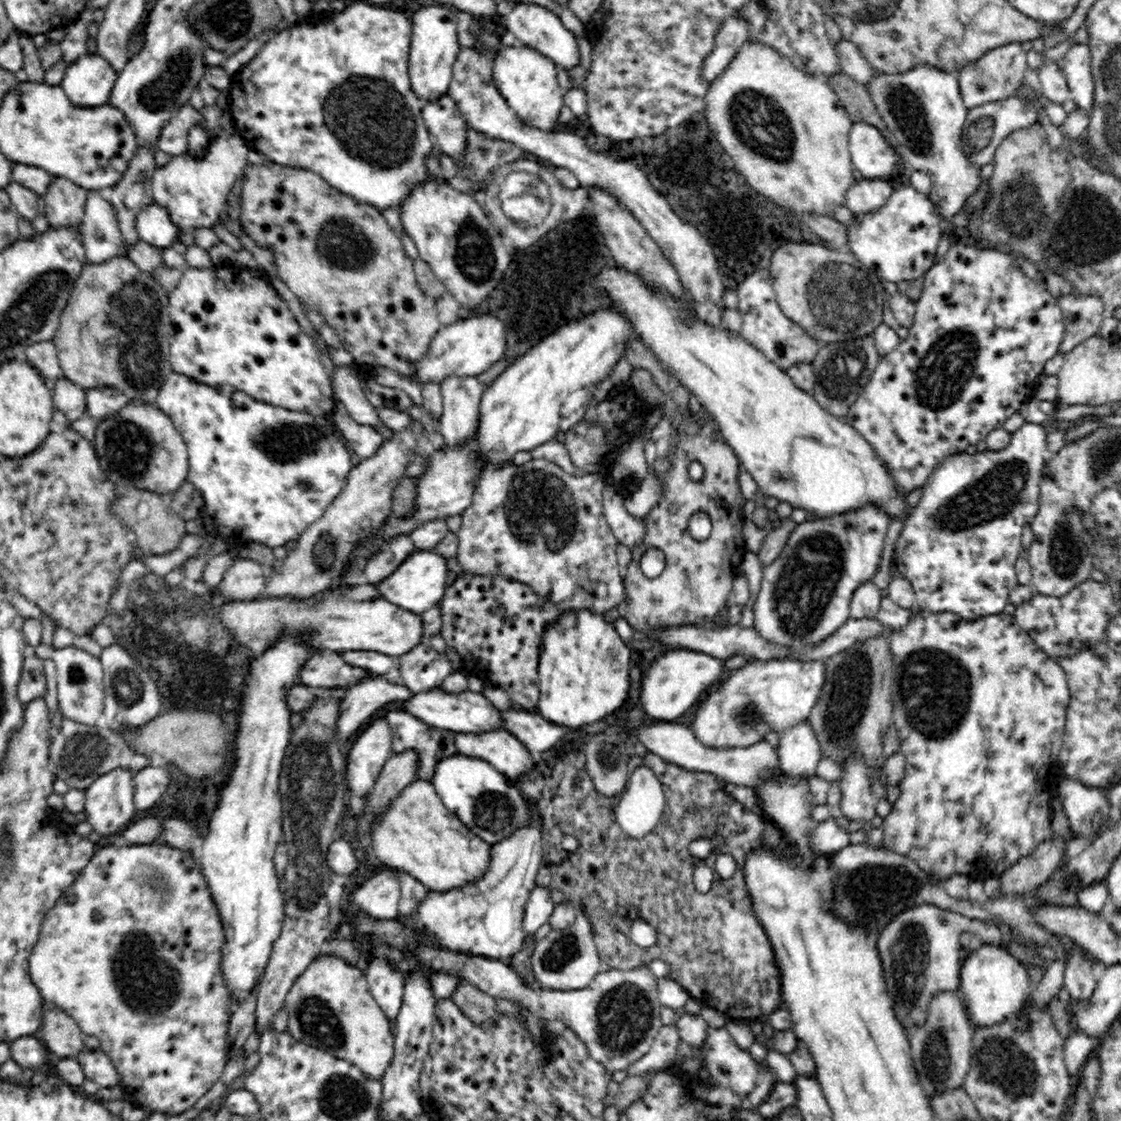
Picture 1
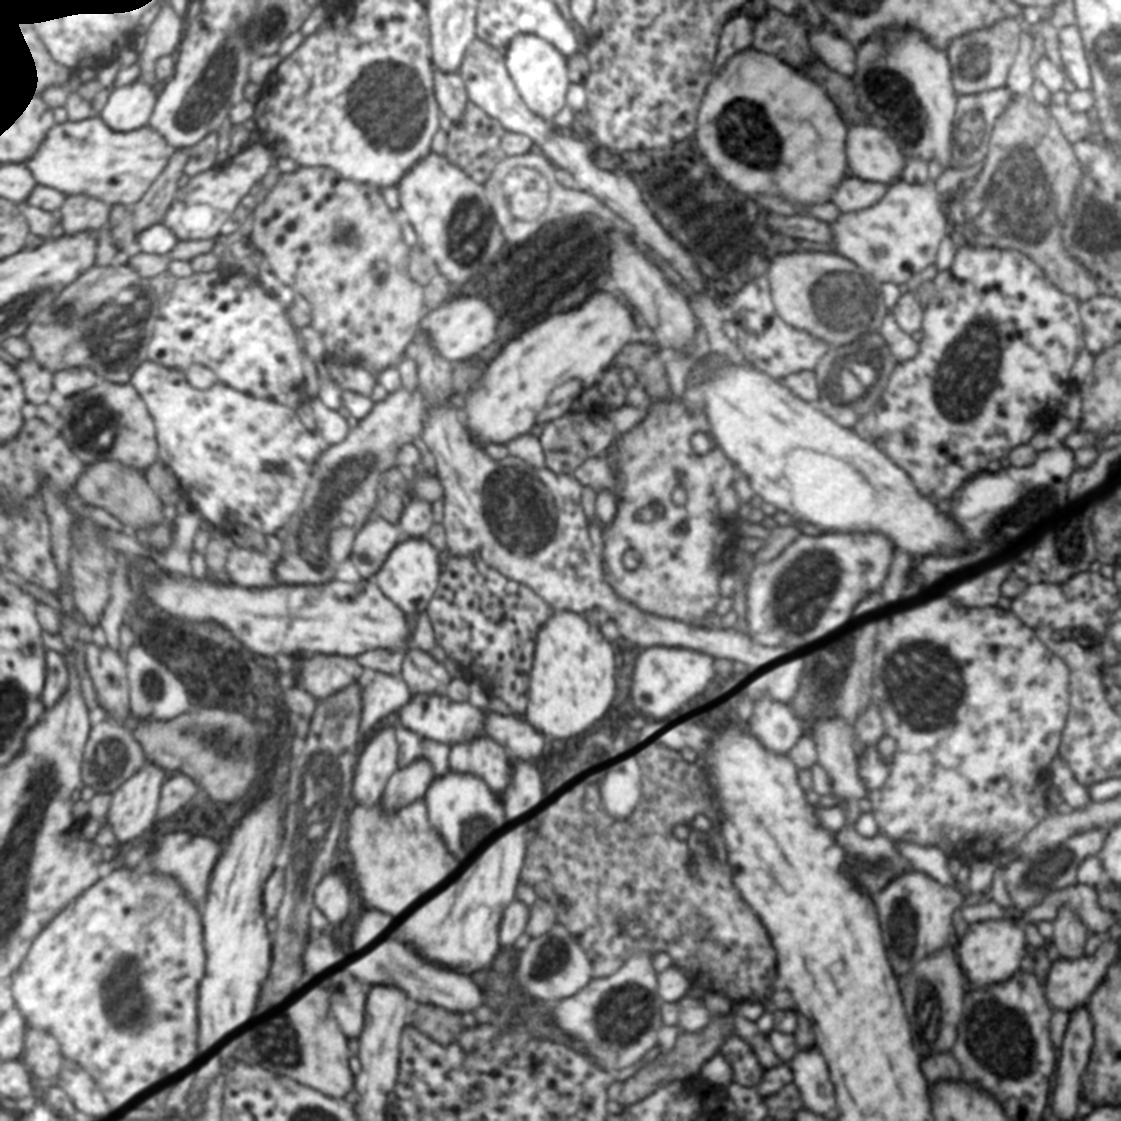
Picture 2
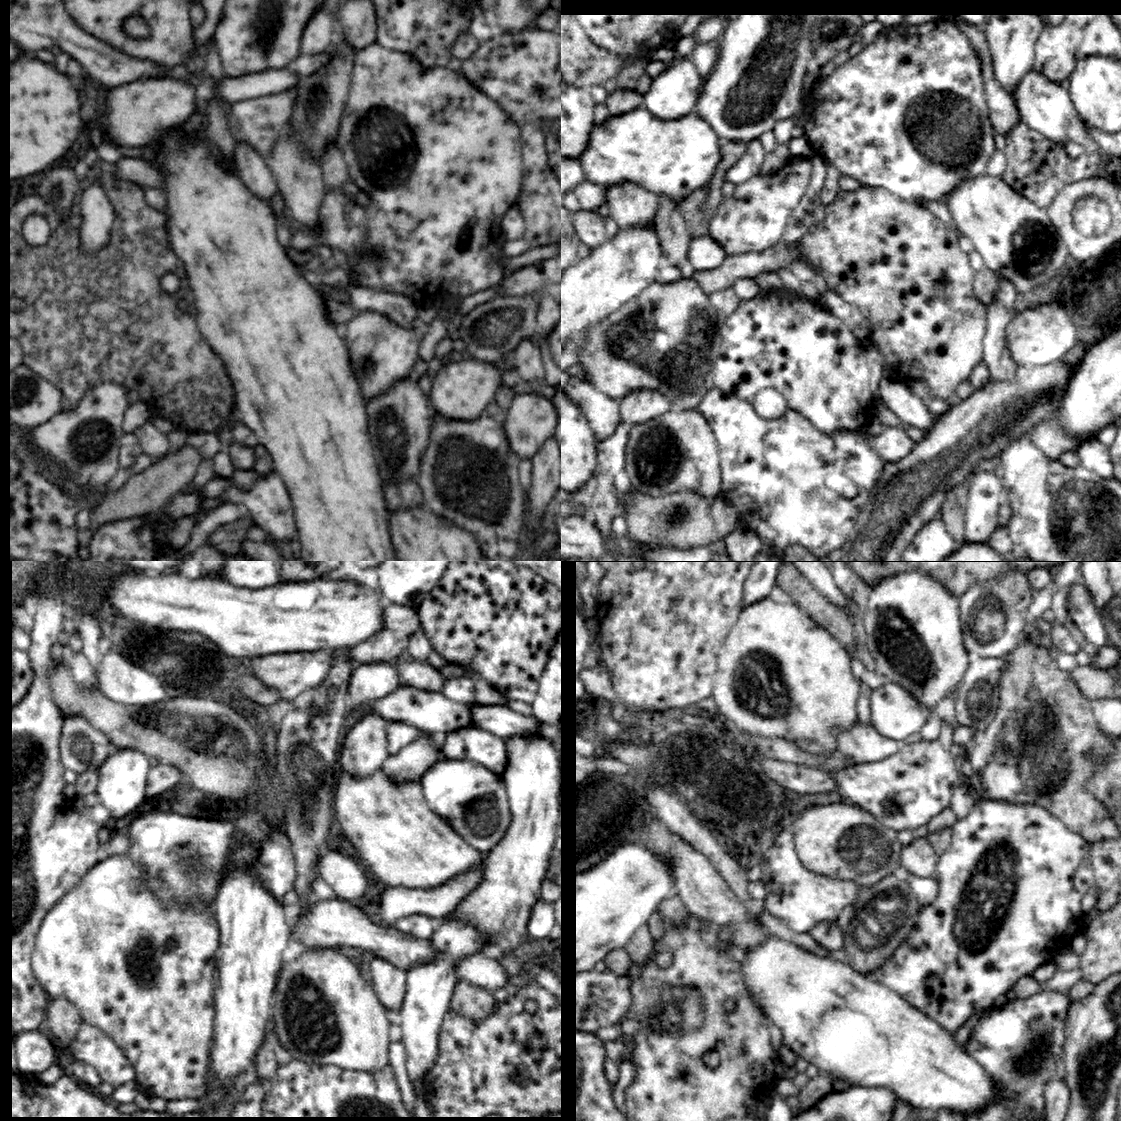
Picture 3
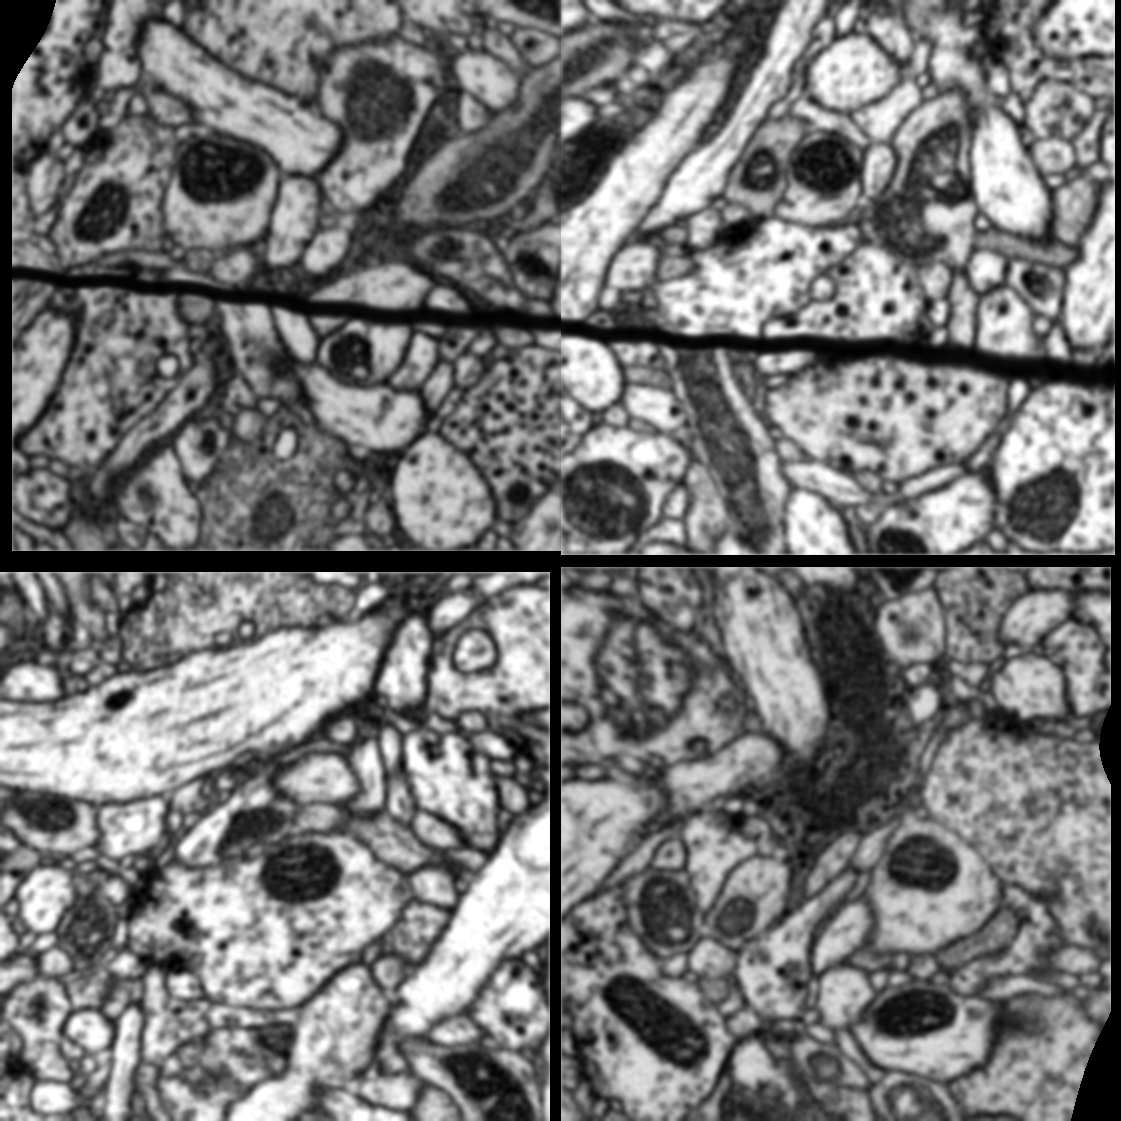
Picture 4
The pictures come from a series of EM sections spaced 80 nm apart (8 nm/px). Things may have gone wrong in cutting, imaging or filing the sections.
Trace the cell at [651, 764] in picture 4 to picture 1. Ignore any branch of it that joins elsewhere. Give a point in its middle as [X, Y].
[697, 581]

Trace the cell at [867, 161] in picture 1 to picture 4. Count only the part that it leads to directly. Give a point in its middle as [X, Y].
[845, 993]

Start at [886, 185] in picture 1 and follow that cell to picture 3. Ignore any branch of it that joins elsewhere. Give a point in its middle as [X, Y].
[863, 743]

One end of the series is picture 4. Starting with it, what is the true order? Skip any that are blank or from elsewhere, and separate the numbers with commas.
4, 3, 2, 1

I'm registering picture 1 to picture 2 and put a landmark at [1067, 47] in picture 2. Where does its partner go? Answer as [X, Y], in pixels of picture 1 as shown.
[1074, 64]

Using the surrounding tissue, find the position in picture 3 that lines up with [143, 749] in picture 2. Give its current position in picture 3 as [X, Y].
[117, 739]

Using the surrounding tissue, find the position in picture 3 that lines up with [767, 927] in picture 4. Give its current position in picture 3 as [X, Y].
[864, 809]

